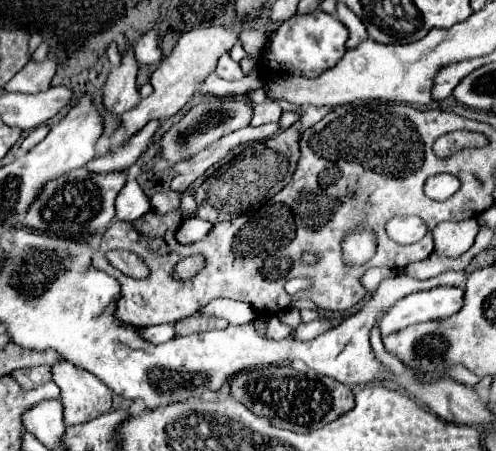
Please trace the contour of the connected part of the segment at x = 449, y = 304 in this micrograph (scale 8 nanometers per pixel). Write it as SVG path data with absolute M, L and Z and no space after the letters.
M438 287L432 291L412 293L384 313L378 325L380 335L388 337L390 333L396 333L408 325L452 315L462 307L462 297L462 287Z

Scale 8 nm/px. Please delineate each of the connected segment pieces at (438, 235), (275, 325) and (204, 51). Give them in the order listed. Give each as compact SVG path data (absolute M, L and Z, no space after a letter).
M466 219L466 221L444 221L438 223L432 231L436 251L440 255L450 255L450 257L460 257L466 253L478 235L478 223L476 219Z
M272 317L270 323L268 323L268 335L270 335L272 339L284 339L284 337L290 335L290 327L282 325L278 317Z
M234 25L194 27L194 29L186 31L180 37L180 41L174 47L174 51L152 73L150 83L154 87L154 93L150 97L142 99L138 103L138 107L134 107L130 113L124 113L120 117L122 119L122 127L126 127L128 135L134 135L136 131L140 131L152 119L168 119L168 117L176 115L186 103L190 103L194 93L196 93L196 85L194 83L204 81L216 69L218 57L228 53L236 41L238 41L238 31L234 29Z

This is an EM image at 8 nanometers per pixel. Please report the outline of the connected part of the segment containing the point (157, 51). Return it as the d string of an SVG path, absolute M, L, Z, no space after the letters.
M156 29L146 31L138 43L136 43L136 59L142 65L150 65L150 63L160 63L164 59L162 49L160 49L160 33Z

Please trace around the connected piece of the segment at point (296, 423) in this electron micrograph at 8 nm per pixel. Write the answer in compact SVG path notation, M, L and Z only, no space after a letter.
M284 365L254 367L252 371L236 373L234 377L230 377L230 393L254 415L268 417L274 427L294 433L314 431L324 425L324 417L326 423L330 423L354 407L354 393L344 383L318 375L310 369L298 371Z

